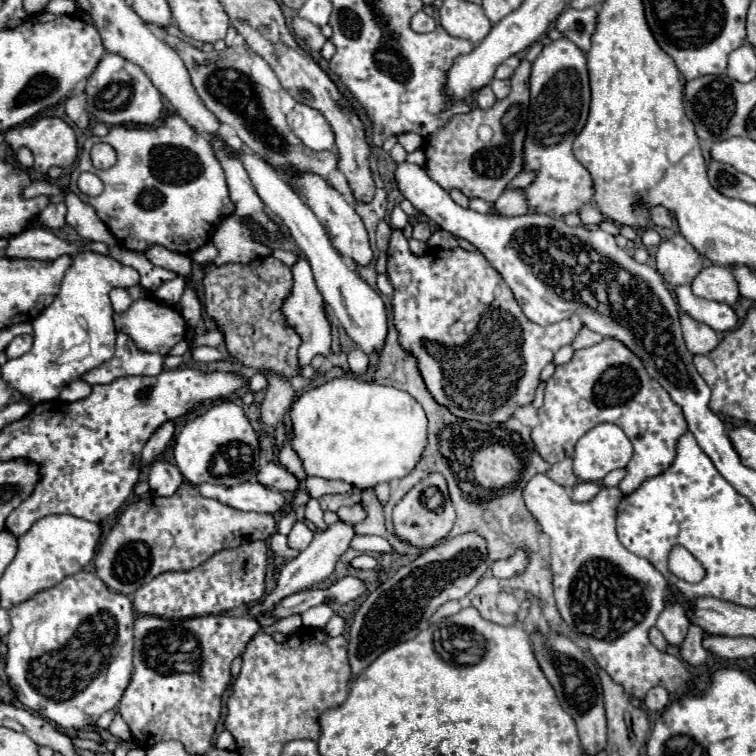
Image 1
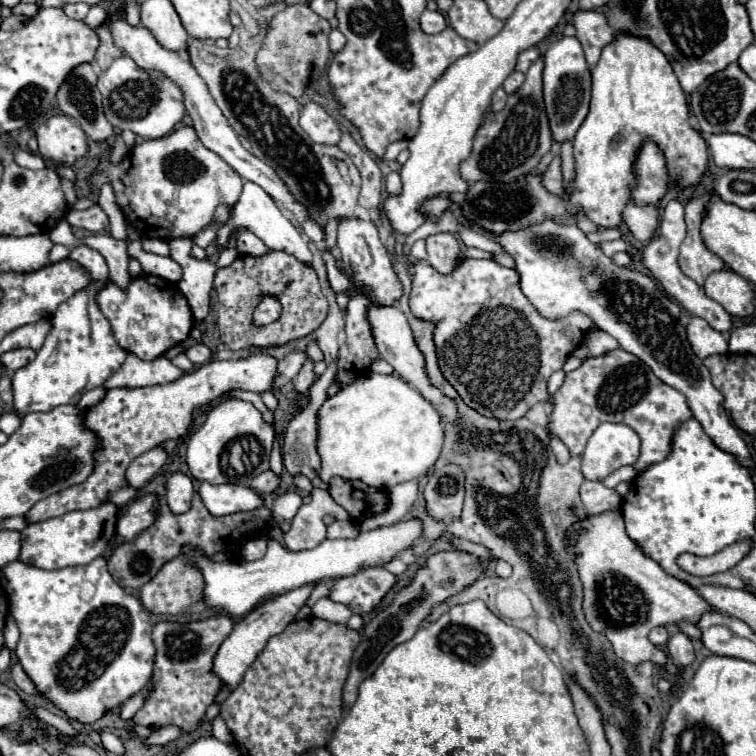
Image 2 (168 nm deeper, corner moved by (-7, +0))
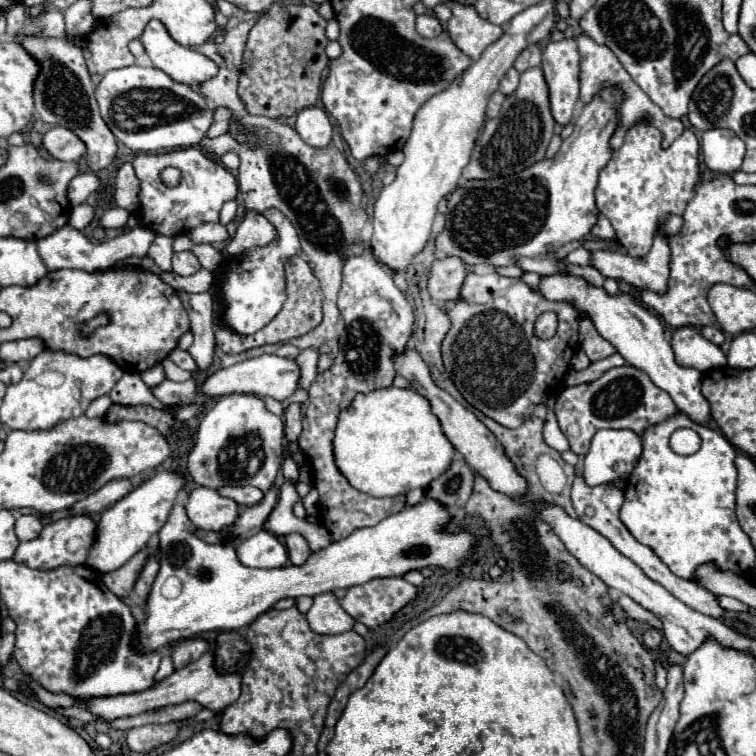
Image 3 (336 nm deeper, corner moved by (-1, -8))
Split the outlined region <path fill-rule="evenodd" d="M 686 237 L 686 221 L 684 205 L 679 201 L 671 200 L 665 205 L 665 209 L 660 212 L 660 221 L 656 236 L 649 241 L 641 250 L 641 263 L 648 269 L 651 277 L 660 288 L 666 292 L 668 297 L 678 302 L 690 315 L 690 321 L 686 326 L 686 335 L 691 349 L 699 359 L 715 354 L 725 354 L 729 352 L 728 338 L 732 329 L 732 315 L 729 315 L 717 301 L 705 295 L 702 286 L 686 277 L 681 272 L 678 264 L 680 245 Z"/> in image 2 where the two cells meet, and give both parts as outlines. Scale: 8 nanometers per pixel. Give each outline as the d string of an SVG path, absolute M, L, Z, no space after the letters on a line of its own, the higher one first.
M671 200L665 205L665 209L660 212L660 221L656 236L641 250L641 263L643 263L645 269L648 269L651 277L654 277L655 282L666 292L668 297L678 302L691 316L701 317L715 331L729 335L729 332L733 330L732 315L729 315L717 301L713 301L713 299L707 297L702 286L697 285L695 281L686 277L679 268L678 255L680 245L683 243L685 237L686 221L684 205L679 201Z
M691 316L686 326L686 335L691 349L699 359L705 360L711 355L729 352L727 335L715 331L701 317Z

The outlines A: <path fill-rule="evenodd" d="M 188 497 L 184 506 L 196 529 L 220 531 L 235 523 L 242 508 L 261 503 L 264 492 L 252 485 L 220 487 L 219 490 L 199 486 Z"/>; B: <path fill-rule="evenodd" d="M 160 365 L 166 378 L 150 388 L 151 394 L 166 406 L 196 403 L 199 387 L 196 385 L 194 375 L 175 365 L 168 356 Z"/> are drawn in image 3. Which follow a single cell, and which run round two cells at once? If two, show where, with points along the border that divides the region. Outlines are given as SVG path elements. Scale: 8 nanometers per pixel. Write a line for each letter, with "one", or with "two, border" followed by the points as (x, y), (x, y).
A: two, border (218, 490), (220, 494), (228, 496), (241, 508)
B: two, border (166, 378), (175, 381), (193, 378)

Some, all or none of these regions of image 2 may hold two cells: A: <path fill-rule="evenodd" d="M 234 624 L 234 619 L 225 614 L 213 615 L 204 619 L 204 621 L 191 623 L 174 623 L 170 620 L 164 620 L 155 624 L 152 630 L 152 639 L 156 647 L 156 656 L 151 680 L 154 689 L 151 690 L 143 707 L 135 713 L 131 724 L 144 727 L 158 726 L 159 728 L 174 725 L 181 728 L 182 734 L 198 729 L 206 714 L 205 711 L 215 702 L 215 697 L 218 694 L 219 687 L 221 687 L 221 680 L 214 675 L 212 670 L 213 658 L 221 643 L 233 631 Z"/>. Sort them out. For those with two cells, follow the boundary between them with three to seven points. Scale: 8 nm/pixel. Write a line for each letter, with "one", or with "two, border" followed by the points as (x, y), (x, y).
A: one

